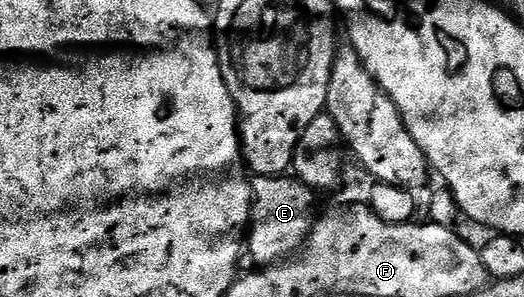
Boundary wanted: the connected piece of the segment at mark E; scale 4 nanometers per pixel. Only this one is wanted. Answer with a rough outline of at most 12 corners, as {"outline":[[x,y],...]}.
{"outline":[[254,176],[244,252],[259,269],[297,253],[316,192]]}

